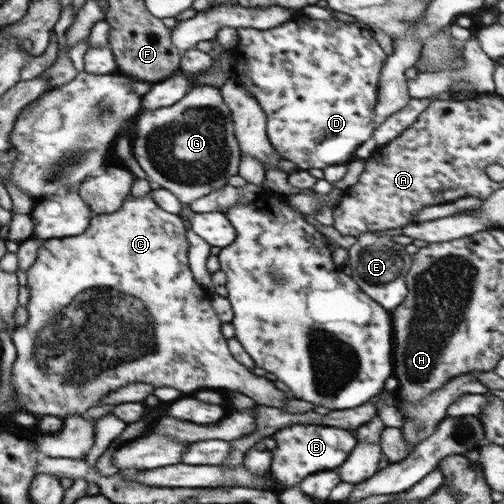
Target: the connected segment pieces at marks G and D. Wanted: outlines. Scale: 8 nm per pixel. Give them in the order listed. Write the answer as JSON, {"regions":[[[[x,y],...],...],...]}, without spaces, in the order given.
{"regions":[[[[193,87],[176,104],[146,110],[135,117],[134,122],[136,138],[130,144],[134,158],[146,172],[149,182],[170,191],[180,202],[189,205],[193,200],[210,194],[210,191],[222,188],[231,176],[238,175],[241,150],[234,134],[229,106],[224,102],[219,88]]],[[[300,20],[300,22],[288,21],[269,30],[257,30],[254,28],[238,28],[238,44],[230,49],[234,56],[234,68],[232,70],[231,81],[245,89],[258,101],[259,107],[267,116],[267,135],[272,146],[282,155],[282,159],[290,160],[297,165],[297,170],[324,169],[326,166],[335,166],[336,164],[348,164],[355,157],[358,146],[368,139],[372,138],[372,133],[377,127],[375,121],[375,108],[378,100],[379,80],[381,70],[387,59],[386,53],[380,47],[380,44],[368,26],[359,22],[344,23],[337,20]]]]}

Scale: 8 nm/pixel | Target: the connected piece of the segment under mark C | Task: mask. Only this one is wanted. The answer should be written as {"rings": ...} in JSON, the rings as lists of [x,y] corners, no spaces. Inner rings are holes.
{"rings":[[[152,190],[142,197],[128,195],[122,206],[110,216],[106,216],[106,214],[100,215],[100,218],[92,216],[86,227],[86,232],[80,235],[45,240],[42,246],[38,248],[36,262],[27,270],[27,288],[30,293],[26,306],[29,312],[28,323],[27,325],[16,326],[14,331],[10,333],[17,350],[16,361],[12,364],[12,379],[10,379],[10,384],[16,392],[16,397],[14,397],[16,410],[38,418],[57,416],[63,419],[68,415],[86,412],[88,408],[96,406],[104,394],[108,394],[112,390],[118,390],[118,388],[122,388],[130,382],[146,382],[146,384],[154,384],[158,388],[160,386],[172,386],[172,388],[176,388],[184,394],[190,394],[190,392],[196,392],[196,390],[202,390],[202,388],[226,388],[228,392],[232,390],[248,396],[255,405],[286,410],[288,400],[284,392],[278,390],[275,386],[274,378],[255,376],[246,366],[238,363],[232,357],[227,345],[227,338],[224,338],[221,331],[222,322],[211,305],[212,294],[195,281],[189,267],[188,251],[187,230],[182,223],[181,215],[164,211],[163,208],[158,206],[154,202]],[[50,364],[52,364],[52,374],[58,374],[60,378],[64,378],[66,382],[72,382],[80,390],[78,388],[74,388],[74,390],[58,388],[54,384],[54,380],[50,376],[46,376],[46,374],[50,374]]]}

